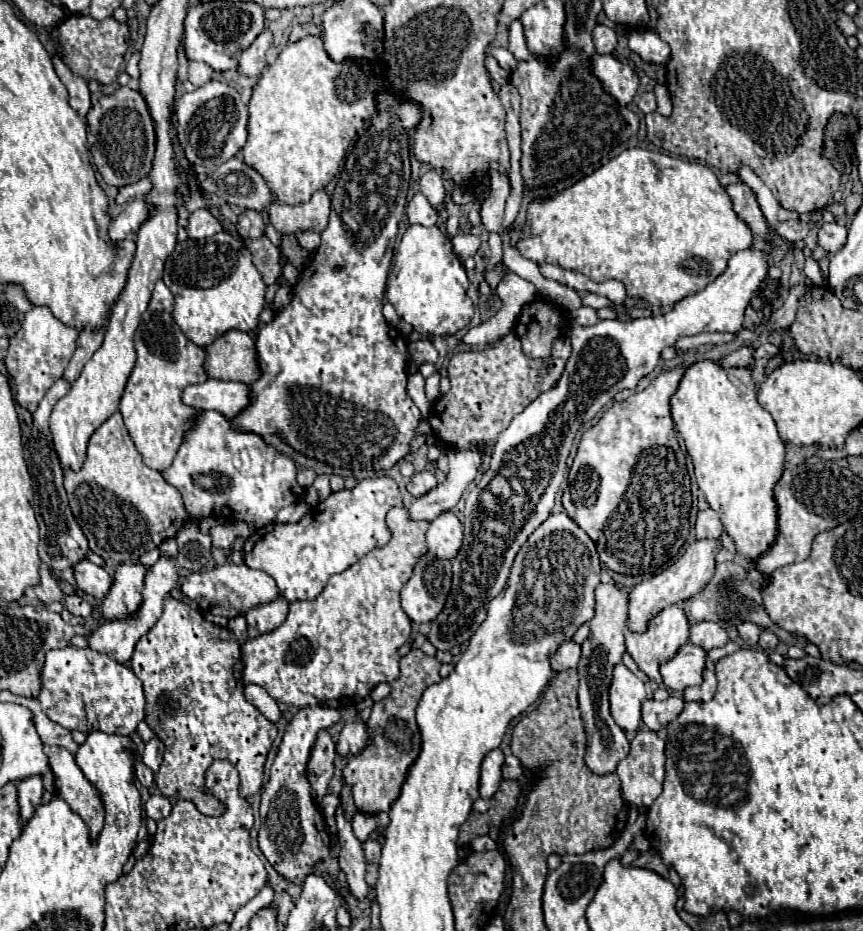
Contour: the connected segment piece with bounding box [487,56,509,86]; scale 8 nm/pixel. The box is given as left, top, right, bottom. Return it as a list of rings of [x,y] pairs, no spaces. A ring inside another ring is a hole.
[[[487,58],[487,68],[489,68],[489,72],[491,72],[491,78],[497,82],[497,84],[507,84],[509,82],[509,74],[497,64],[497,60],[495,58]]]

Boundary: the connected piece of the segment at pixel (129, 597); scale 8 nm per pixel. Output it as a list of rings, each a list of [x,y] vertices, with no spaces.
[[[121,564],[115,570],[115,582],[101,602],[101,614],[105,620],[125,620],[135,616],[143,596],[145,568],[141,564]]]

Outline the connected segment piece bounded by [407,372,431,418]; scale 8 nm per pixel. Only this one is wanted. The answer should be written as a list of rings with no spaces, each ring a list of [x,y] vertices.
[[[421,372],[409,376],[409,380],[407,380],[407,394],[409,394],[411,400],[419,406],[423,418],[427,418],[427,416],[431,414],[431,404],[429,404],[427,398],[425,398],[425,390],[423,390],[423,386],[425,386],[425,378],[421,376]]]

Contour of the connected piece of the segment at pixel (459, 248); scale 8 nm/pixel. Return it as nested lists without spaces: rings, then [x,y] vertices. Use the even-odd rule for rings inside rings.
[[[457,234],[457,236],[451,238],[451,244],[453,244],[453,252],[459,256],[459,260],[465,262],[467,256],[473,256],[479,250],[481,240],[475,234],[467,234],[467,236]]]

